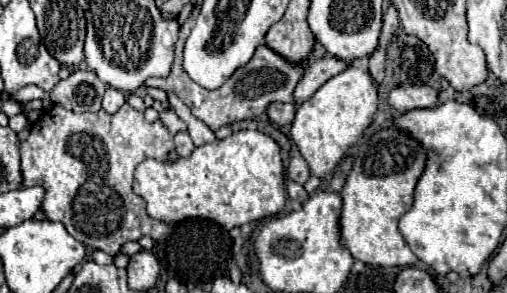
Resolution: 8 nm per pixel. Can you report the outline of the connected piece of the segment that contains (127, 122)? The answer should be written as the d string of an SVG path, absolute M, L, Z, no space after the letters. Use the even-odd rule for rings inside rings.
M54 104L44 116L34 122L30 128L30 136L20 144L22 154L22 186L42 186L46 190L42 212L48 220L62 222L70 236L82 242L86 248L102 250L110 256L118 256L120 246L130 240L138 240L140 236L150 236L154 240L166 240L170 226L154 220L144 210L144 200L132 192L132 174L134 168L146 160L168 160L168 154L174 150L172 132L160 122L146 122L144 114L134 110L130 104L124 104L118 112L108 114L104 110L92 114L74 114L60 104Z

